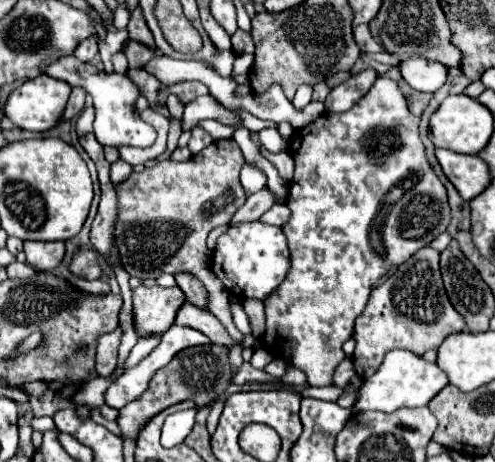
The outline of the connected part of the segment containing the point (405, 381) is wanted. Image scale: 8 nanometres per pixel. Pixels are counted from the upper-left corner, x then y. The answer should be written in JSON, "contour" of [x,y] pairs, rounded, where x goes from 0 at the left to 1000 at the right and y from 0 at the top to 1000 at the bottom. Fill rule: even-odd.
{"contour":[[[792,755],[784,760],[776,786],[764,794],[764,803],[735,820],[727,838],[727,859],[715,877],[715,890],[800,890],[808,881],[848,881],[865,877],[873,859],[881,859],[901,833],[905,833],[905,812],[881,790],[857,781],[848,768],[816,755]]]}

